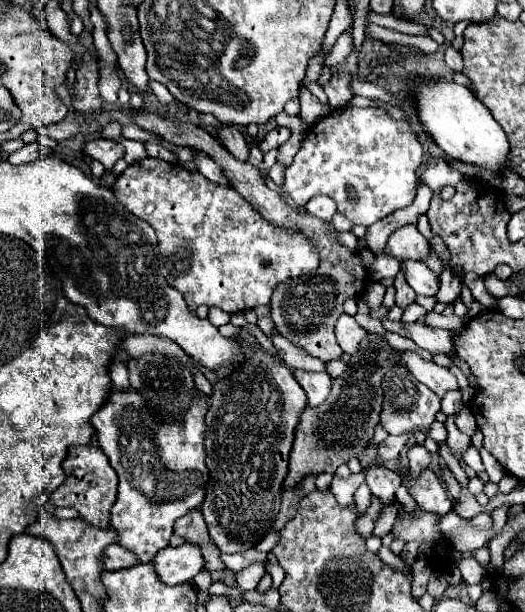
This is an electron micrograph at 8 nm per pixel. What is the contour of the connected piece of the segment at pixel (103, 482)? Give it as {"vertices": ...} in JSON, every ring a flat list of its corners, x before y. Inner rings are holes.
{"vertices":[[76,445,76,451,70,451,68,457,62,463,62,469,66,473,66,481,60,489,56,489,50,495,50,503,54,507,74,507,80,511,80,517,96,527,108,527,110,521,110,509,116,501,116,485,118,475,110,467,108,457,102,453,96,445]]}

